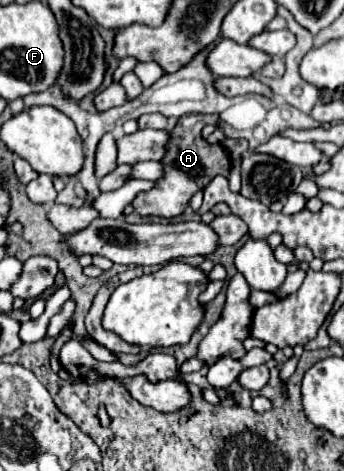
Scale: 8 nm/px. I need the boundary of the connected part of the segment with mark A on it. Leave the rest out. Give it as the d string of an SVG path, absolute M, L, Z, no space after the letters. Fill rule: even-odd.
M187 114L179 118L177 126L169 134L169 142L165 144L165 156L161 158L163 176L155 180L155 186L151 190L139 192L131 202L131 206L139 216L161 216L161 218L179 216L187 208L191 196L197 190L203 190L217 174L229 176L231 160L225 148L221 144L209 144L201 136L201 128L205 124L217 122L217 118L219 114Z

